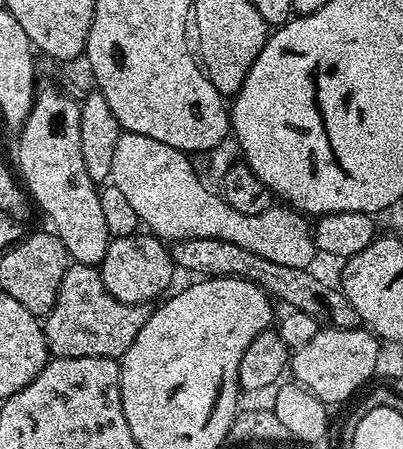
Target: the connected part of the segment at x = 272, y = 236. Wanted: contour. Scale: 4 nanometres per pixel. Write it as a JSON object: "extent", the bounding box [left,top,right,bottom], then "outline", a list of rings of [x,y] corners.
{"extent":[110,132,318,269],"outline":[[[121,132],[118,148],[114,150],[114,167],[110,178],[111,184],[122,191],[127,201],[134,206],[141,226],[155,236],[168,243],[182,239],[222,239],[236,243],[246,251],[260,255],[273,263],[287,267],[307,269],[311,261],[318,257],[316,238],[310,221],[305,214],[284,203],[274,203],[262,215],[242,215],[242,211],[234,211],[220,193],[211,193],[202,187],[198,175],[194,175],[194,167],[189,154],[174,147],[166,147],[166,143],[158,143],[158,139],[149,139],[146,135]]]}

